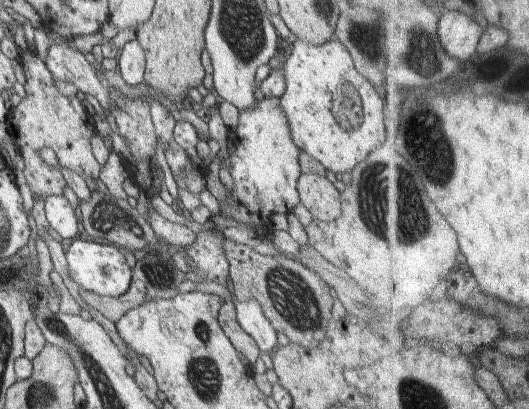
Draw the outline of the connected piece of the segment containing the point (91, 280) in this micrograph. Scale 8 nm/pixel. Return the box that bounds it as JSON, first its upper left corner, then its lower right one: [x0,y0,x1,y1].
[65,238,132,296]

